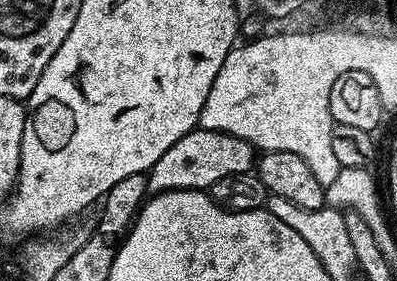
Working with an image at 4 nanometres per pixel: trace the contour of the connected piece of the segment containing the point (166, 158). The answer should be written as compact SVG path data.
M201 128L190 130L147 173L147 188L151 195L163 194L165 190L204 190L209 191L216 180L224 176L248 174L255 169L256 150L239 136Z

